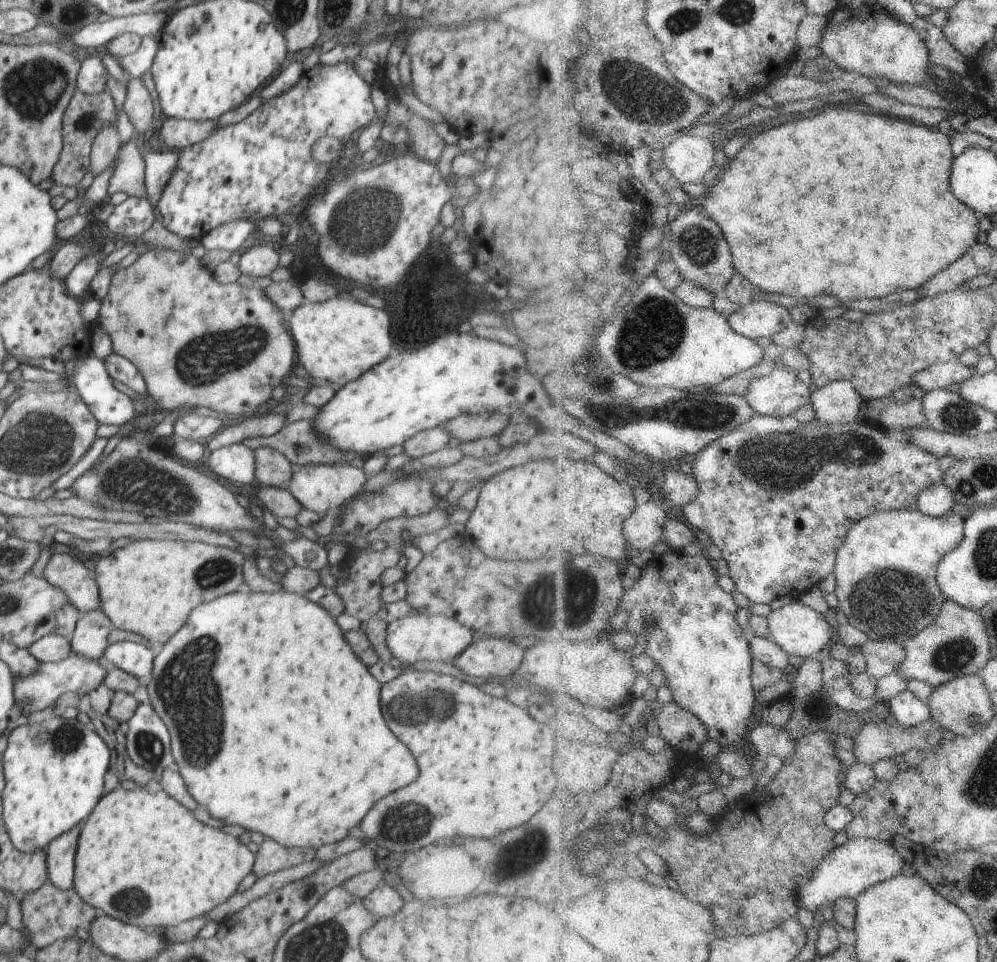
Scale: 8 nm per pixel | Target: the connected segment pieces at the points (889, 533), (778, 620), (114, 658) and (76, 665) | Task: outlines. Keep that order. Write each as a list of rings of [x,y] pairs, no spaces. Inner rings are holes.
[[[885,511],[859,522],[841,548],[835,576],[839,607],[856,628],[873,639],[892,639],[908,644],[934,624],[948,599],[939,583],[939,570],[948,556],[965,537],[965,522],[960,514],[933,517],[920,511]]]
[[[799,599],[769,616],[773,639],[788,653],[806,659],[816,656],[832,640],[830,618],[824,618]]]
[[[120,641],[105,648],[104,658],[117,669],[134,675],[137,679],[153,671],[154,654],[150,648],[132,641]]]
[[[72,653],[68,658],[57,663],[40,663],[38,668],[23,677],[13,678],[13,695],[15,704],[12,711],[14,715],[30,716],[39,710],[53,706],[62,694],[76,694],[80,698],[88,696],[105,679],[108,673],[96,659]],[[16,705],[20,705],[16,708]]]

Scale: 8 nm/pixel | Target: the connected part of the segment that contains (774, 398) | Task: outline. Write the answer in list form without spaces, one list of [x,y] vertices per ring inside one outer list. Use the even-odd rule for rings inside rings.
[[[786,366],[756,379],[745,393],[756,414],[789,417],[811,402],[812,390]]]

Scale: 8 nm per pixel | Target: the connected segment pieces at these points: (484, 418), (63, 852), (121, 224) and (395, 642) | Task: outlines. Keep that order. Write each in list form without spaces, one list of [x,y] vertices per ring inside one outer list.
[[[500,412],[479,415],[460,415],[446,421],[443,428],[449,438],[456,438],[461,443],[500,436],[508,426],[509,417]]]
[[[81,825],[62,833],[48,844],[47,878],[62,890],[73,888],[75,854]]]
[[[128,197],[122,204],[115,206],[105,222],[106,228],[116,239],[130,241],[142,236],[142,232],[149,229],[154,220],[155,212],[148,200]]]
[[[416,610],[410,611],[404,618],[392,620],[387,625],[386,646],[396,661],[404,666],[412,666],[416,662],[454,662],[455,657],[470,646],[476,638],[476,629],[469,630],[451,616],[428,616]]]

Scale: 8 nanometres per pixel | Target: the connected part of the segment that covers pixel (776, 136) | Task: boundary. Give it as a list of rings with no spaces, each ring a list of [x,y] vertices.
[[[841,107],[827,108],[813,118],[786,123],[758,134],[745,145],[734,160],[730,161],[730,166],[721,174],[719,183],[709,190],[707,197],[696,204],[703,213],[724,228],[734,252],[737,270],[744,273],[744,276],[760,289],[798,298],[838,296],[844,298],[844,302],[862,298],[884,298],[894,292],[924,287],[929,280],[944,273],[978,244],[981,216],[974,207],[962,202],[953,191],[953,168],[958,157],[952,145],[956,140],[954,135],[946,134],[940,128],[927,127],[898,116],[865,114],[844,110]]]

